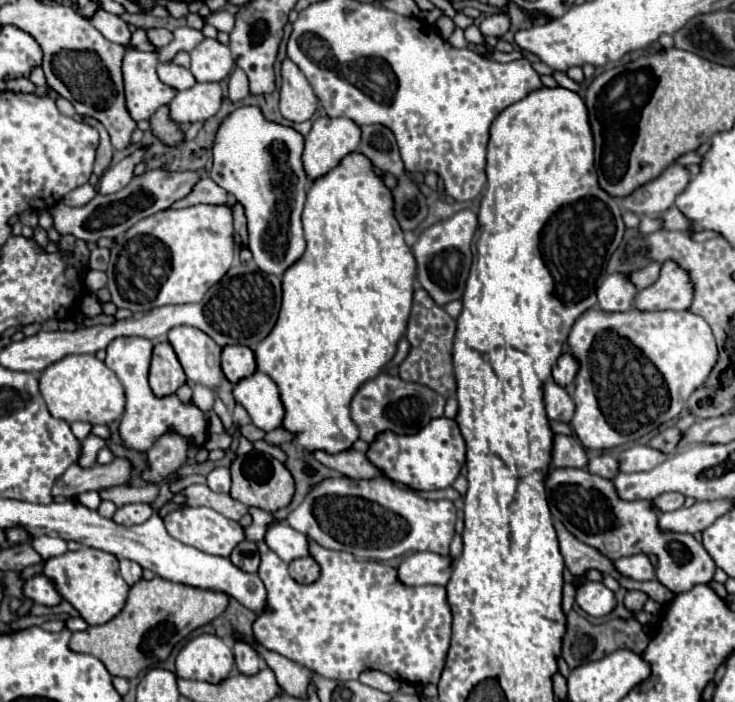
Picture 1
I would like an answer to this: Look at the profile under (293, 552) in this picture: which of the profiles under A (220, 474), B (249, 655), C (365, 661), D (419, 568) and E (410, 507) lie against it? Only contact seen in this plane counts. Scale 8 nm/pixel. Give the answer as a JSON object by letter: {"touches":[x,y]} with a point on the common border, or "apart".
{"A":"apart","B":"apart","C":{"touches":[274,552]},"D":"apart","E":{"touches":[295,529]}}

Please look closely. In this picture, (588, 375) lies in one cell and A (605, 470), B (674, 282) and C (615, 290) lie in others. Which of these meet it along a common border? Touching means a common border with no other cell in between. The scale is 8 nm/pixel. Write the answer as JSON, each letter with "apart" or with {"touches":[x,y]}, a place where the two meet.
{"A":{"touches":[600,451]},"B":{"touches":[659,310]},"C":{"touches":[613,312]}}

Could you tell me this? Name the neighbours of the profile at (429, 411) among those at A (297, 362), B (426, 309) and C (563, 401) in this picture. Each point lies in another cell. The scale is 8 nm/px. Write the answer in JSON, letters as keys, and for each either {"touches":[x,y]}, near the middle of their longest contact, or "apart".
{"A":{"touches":[353,398]},"B":{"touches":[423,385]},"C":"apart"}

